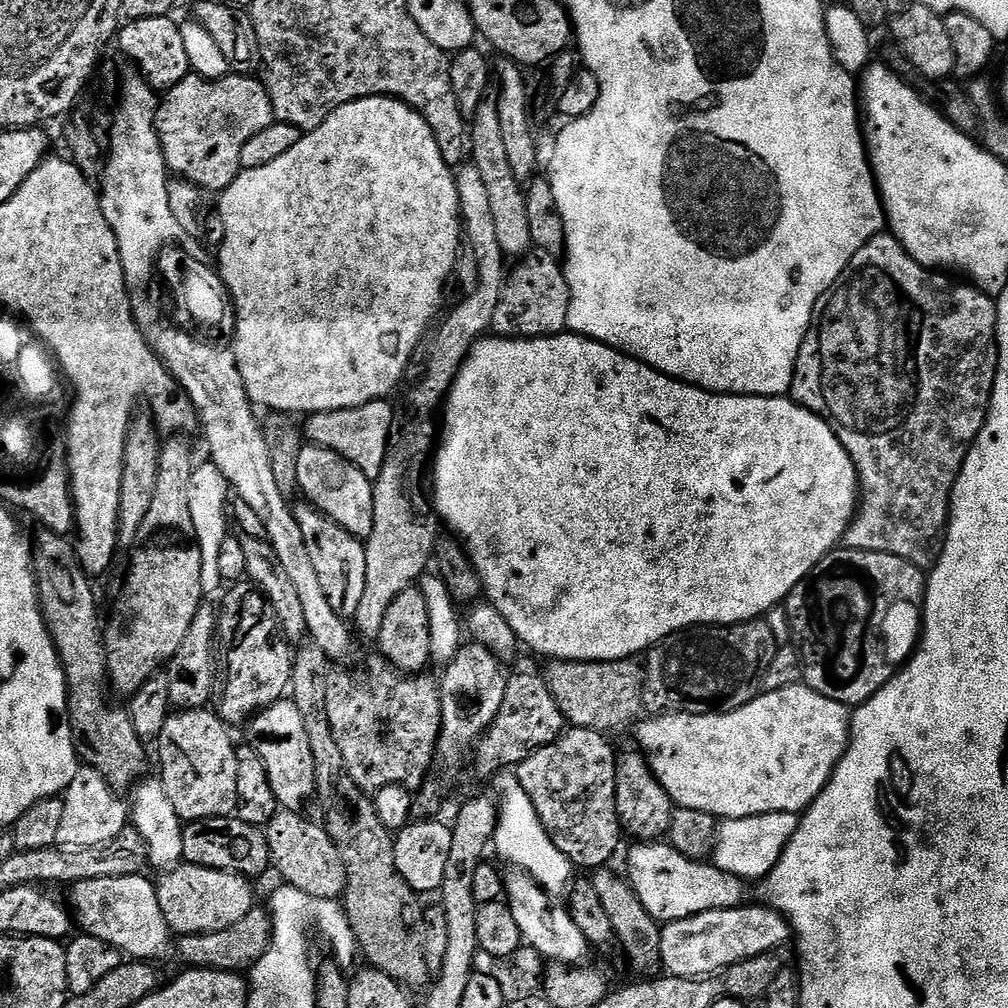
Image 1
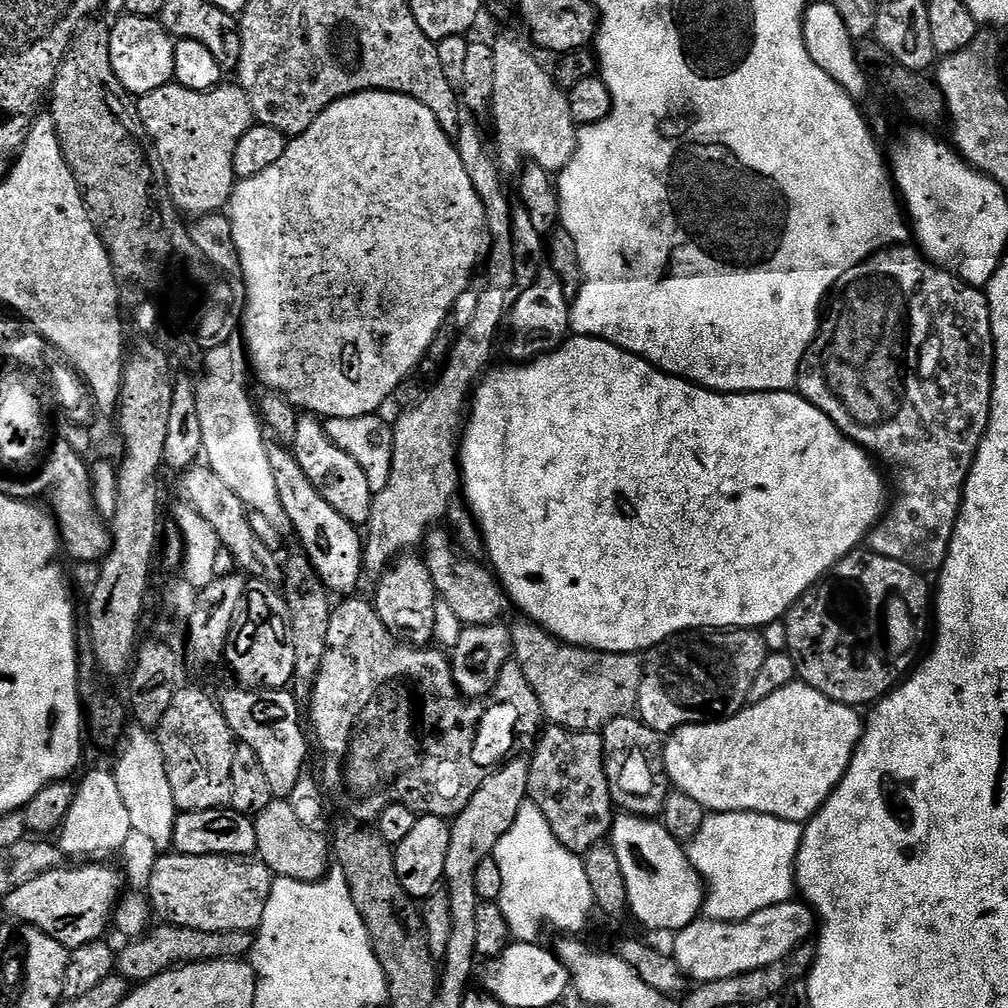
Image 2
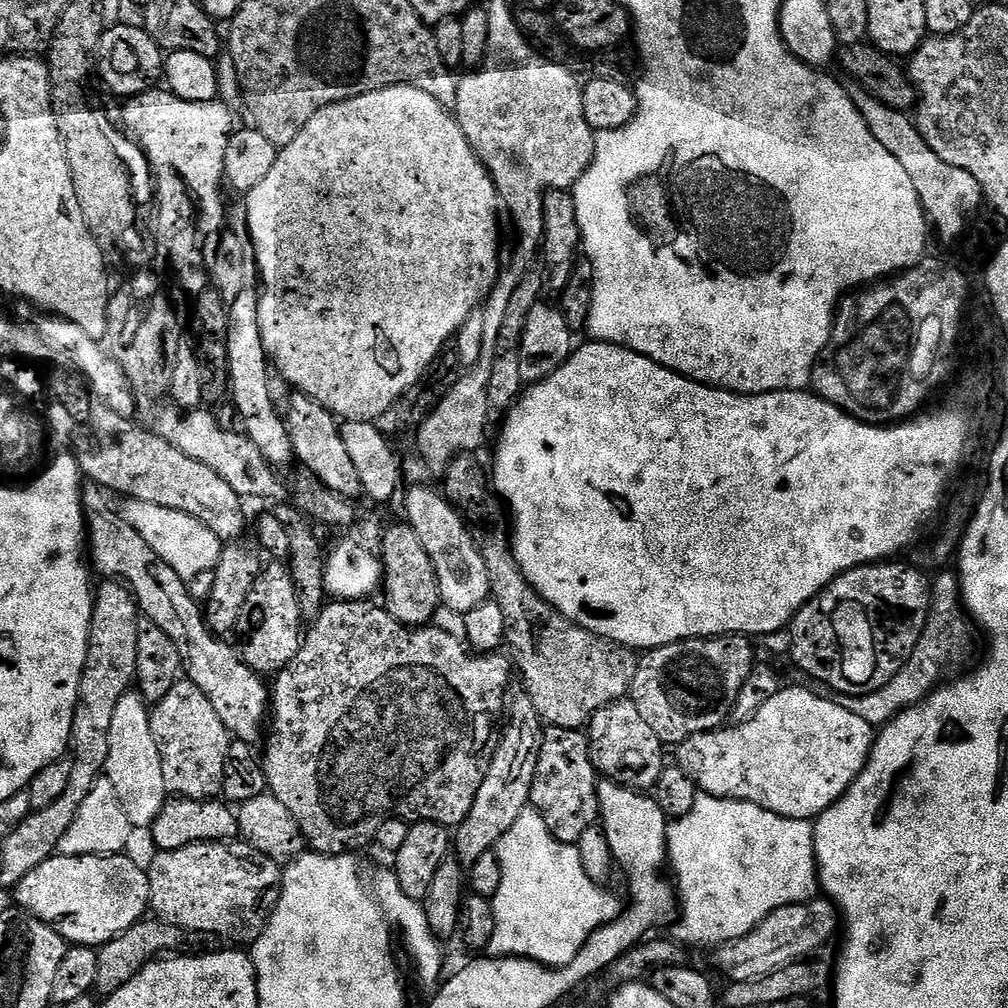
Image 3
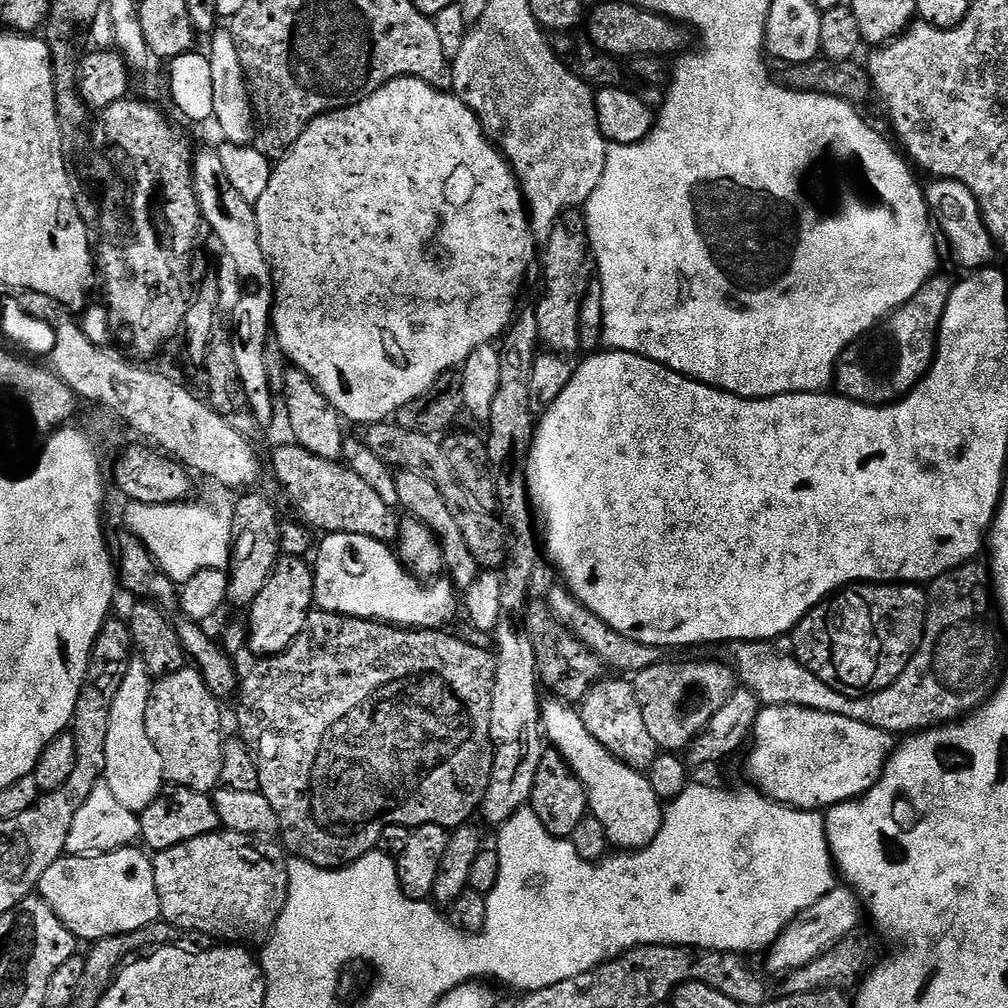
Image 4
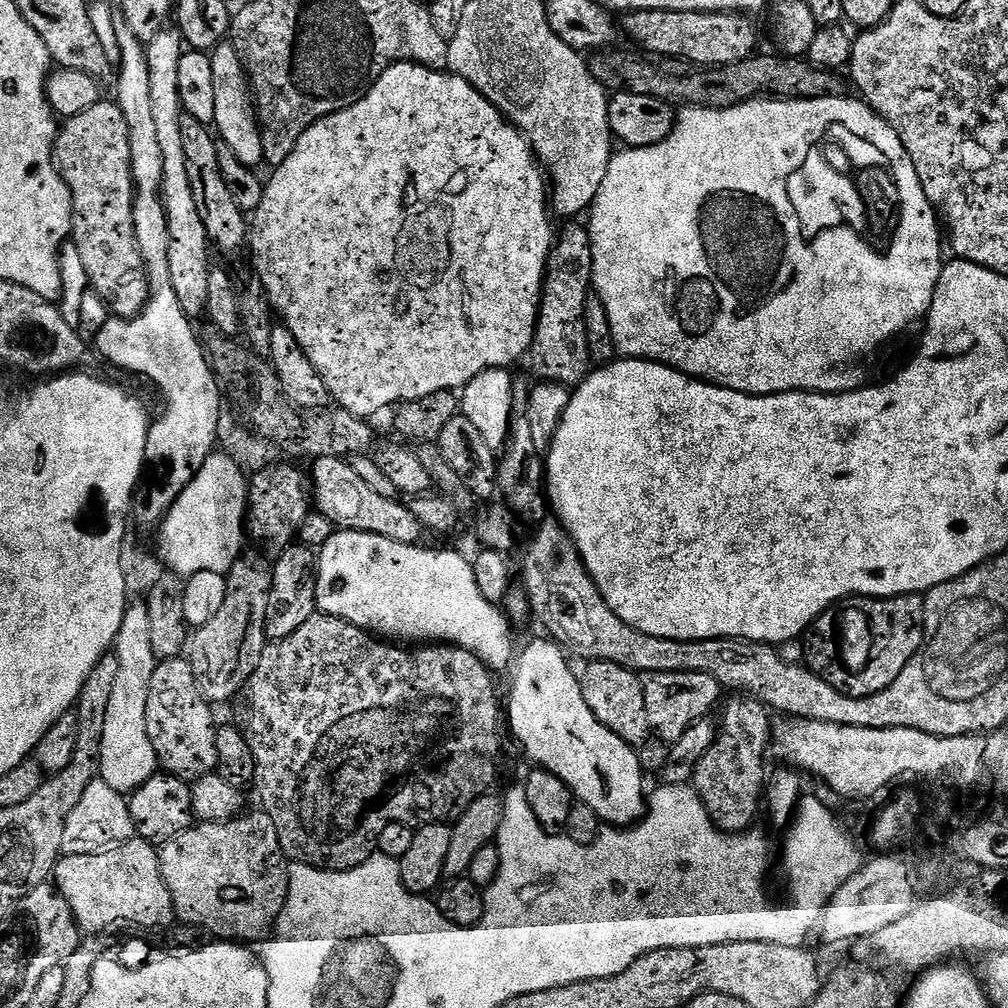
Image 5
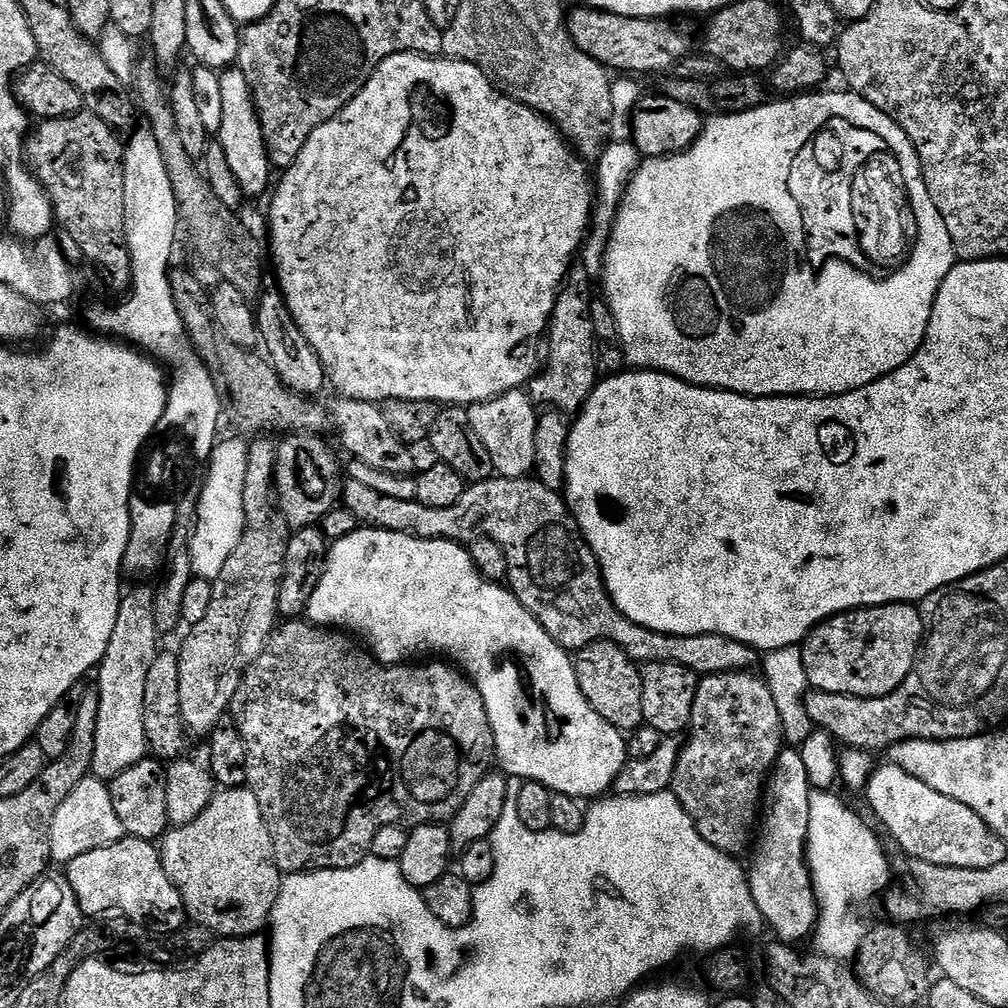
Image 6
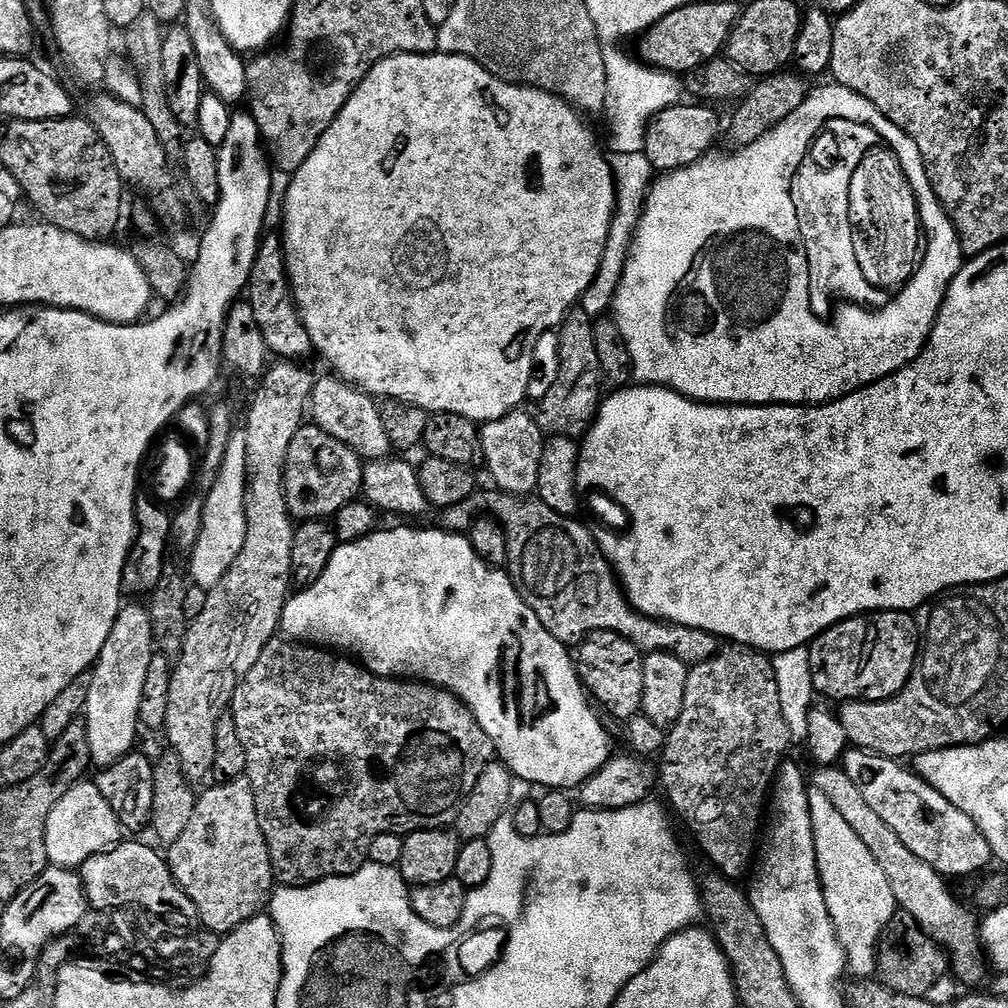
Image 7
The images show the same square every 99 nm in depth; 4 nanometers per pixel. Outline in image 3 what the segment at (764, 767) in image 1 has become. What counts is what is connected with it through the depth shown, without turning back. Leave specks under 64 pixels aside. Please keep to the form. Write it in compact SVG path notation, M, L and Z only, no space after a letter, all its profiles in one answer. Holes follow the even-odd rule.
M784 686L750 722L703 732L684 741L678 748L678 766L701 793L723 800L745 800L786 818L815 821L835 800L841 800L858 774L862 774L872 752L873 739L873 725L858 718L858 714L850 714L835 699L827 700L806 688Z

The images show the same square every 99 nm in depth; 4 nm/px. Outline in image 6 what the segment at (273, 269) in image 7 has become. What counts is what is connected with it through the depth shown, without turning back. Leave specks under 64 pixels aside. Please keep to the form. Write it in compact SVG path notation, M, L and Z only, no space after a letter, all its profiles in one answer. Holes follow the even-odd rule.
M265 287L254 304L254 311L256 325L260 331L260 344L280 381L299 396L319 397L319 392L326 388L324 367L314 346L310 346L310 342L306 342L306 334L302 334L302 330L298 330L298 322L294 322L290 310L286 306L286 298L280 293L279 287Z

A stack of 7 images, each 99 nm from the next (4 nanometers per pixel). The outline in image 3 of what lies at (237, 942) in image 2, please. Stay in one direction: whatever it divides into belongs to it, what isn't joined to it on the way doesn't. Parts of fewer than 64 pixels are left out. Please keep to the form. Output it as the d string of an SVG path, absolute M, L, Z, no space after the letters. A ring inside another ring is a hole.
M145 918L99 949L95 995L100 998L112 996L122 986L126 986L126 982L134 979L145 966L169 954L176 956L207 954L213 951L212 942L214 942L214 936L210 933L191 932L188 929L168 924L167 921L159 918Z

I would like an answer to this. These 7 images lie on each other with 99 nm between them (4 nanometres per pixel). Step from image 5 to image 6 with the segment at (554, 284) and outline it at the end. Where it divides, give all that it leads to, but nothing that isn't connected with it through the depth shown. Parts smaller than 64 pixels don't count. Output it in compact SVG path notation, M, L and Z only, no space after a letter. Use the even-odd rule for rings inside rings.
M576 266L569 271L566 283L560 289L546 333L548 365L545 368L543 365L542 371L530 381L531 400L536 406L565 414L576 414L596 389L598 341L592 321L592 284L586 270Z

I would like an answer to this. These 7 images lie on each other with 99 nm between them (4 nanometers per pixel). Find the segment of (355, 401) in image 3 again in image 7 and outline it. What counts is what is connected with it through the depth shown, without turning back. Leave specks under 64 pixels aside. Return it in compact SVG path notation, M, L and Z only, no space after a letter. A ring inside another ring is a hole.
M401 54L387 56L379 60L368 71L363 82L352 91L351 98L342 106L342 110L334 118L334 122L322 134L322 138L314 146L310 158L302 162L302 166L291 173L288 193L284 196L284 261L288 271L288 280L292 284L292 298L300 312L300 321L310 334L310 342L317 353L324 355L324 360L333 368L335 375L346 384L354 384L367 392L373 398L401 400L423 408L425 412L449 412L462 414L462 418L470 418L477 425L487 424L490 420L501 419L504 415L519 409L524 403L524 395L532 384L532 359L536 356L536 343L540 336L548 331L559 329L565 316L581 303L587 288L594 282L602 266L603 251L606 250L607 236L610 234L612 216L616 210L616 180L612 174L609 157L602 147L602 140L596 137L596 132L587 124L585 117L577 112L560 96L544 92L541 88L530 88L526 84L511 84L494 74L487 72L476 60L465 56L449 56L447 54L432 54L425 58L420 54Z

